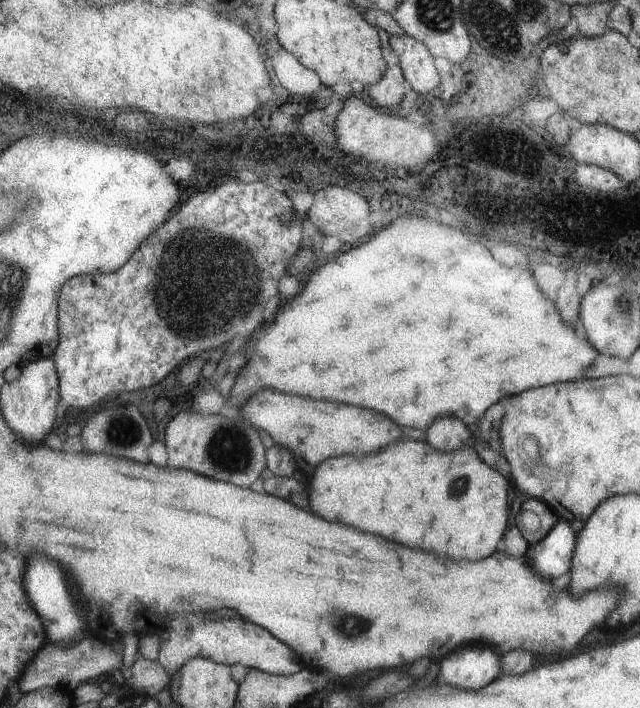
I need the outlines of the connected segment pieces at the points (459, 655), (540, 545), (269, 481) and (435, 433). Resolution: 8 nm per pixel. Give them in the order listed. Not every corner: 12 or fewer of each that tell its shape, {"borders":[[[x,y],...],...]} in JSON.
{"borders":[[[487,646],[457,648],[439,664],[439,684],[479,690],[501,676]],[[559,518],[524,558],[545,580],[569,570],[576,532]],[[292,476],[261,477],[263,492],[309,510],[304,484]],[[439,418],[425,432],[440,451],[456,451],[469,440],[457,418]]]}

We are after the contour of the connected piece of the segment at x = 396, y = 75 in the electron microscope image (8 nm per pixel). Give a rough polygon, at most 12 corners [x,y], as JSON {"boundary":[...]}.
{"boundary":[[391,66],[368,89],[380,108],[399,104],[408,88],[400,66]]}

